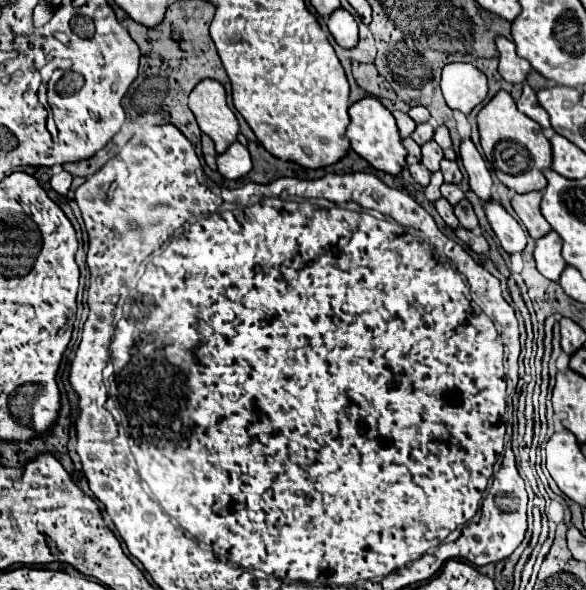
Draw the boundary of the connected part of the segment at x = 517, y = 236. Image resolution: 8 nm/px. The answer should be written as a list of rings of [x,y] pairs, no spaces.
[[[489,200],[489,204],[483,202],[483,210],[487,214],[489,226],[493,228],[495,236],[499,238],[505,252],[511,254],[511,252],[519,252],[525,248],[525,244],[527,244],[525,232],[519,226],[519,222],[503,208],[503,204],[499,204],[497,200]]]

